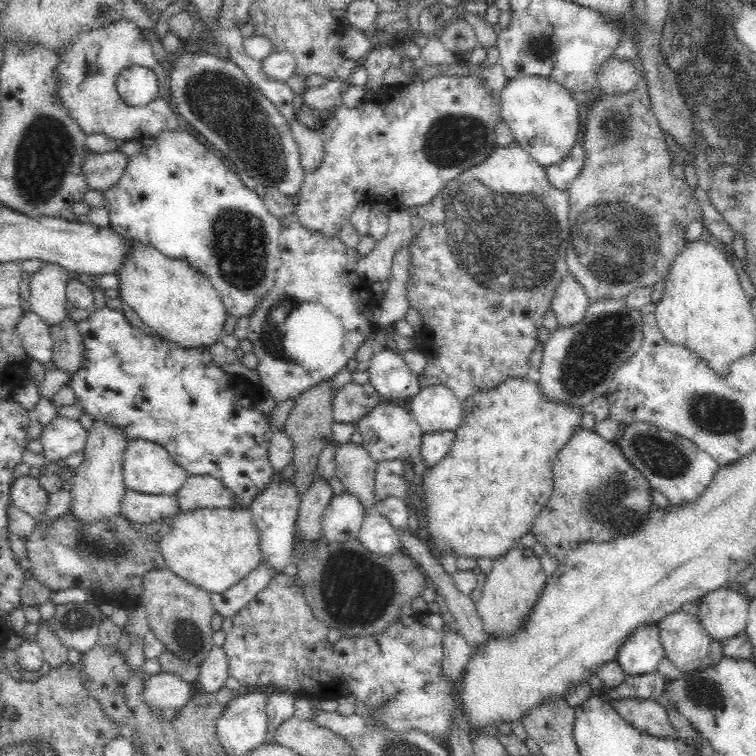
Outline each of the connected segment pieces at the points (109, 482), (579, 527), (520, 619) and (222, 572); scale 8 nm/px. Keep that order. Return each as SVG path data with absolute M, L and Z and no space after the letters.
M93 422L83 449L83 462L75 470L76 475L71 480L70 511L76 519L91 523L121 514L120 501L127 489L123 480L124 452L129 441L124 435L124 429L116 427L114 423Z
M578 427L557 454L553 470L551 497L534 519L531 532L558 561L582 542L636 532L655 506L650 495L653 486L626 459L615 439L606 440L595 429Z
M519 544L510 548L504 556L492 559L492 568L486 576L481 597L476 602L476 611L483 622L484 632L492 639L504 638L524 628L528 616L536 607L536 600L544 592L547 578L537 550L533 547Z
M238 506L178 512L159 547L168 569L209 593L228 590L261 562L258 527L249 509Z

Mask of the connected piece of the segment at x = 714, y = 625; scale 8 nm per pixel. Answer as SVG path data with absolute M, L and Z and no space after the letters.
M728 586L707 592L698 600L698 616L702 628L714 640L732 638L745 632L749 600L750 597Z

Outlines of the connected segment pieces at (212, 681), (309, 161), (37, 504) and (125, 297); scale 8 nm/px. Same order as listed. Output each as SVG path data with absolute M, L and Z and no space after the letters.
M213 646L208 656L199 664L196 688L204 694L216 694L229 676L228 657L223 647Z
M296 118L289 122L289 125L299 148L301 165L305 170L316 170L322 164L324 156L323 141L319 130L304 126Z
M36 473L20 476L12 482L11 502L40 523L42 513L47 507L48 493L41 487Z
M125 239L127 255L118 271L117 295L130 306L158 337L183 348L209 350L220 342L227 310L212 283L186 259L164 256L152 245Z

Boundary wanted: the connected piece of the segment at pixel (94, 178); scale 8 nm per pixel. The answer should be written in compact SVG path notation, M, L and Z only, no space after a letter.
M119 149L101 154L88 152L82 167L87 187L101 191L114 186L123 175L127 158Z

